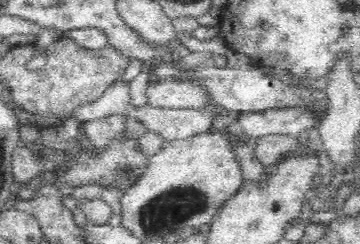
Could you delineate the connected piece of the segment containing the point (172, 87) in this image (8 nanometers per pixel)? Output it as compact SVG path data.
M171 79L162 80L147 89L148 106L168 108L196 108L209 103L211 98L194 85L178 83Z

